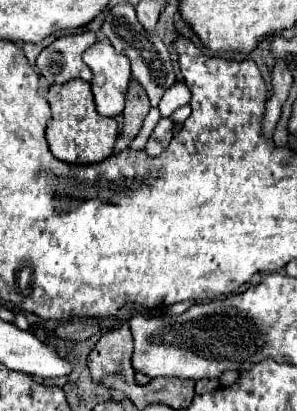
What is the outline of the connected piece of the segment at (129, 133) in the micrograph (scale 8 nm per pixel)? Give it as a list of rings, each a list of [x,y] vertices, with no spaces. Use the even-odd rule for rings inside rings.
[[[131,80],[129,88],[127,88],[127,98],[125,98],[125,110],[123,110],[123,132],[115,142],[113,154],[119,154],[121,150],[125,150],[131,140],[137,136],[137,132],[141,130],[143,118],[149,112],[149,102],[147,102],[147,94],[143,94],[143,88]]]

